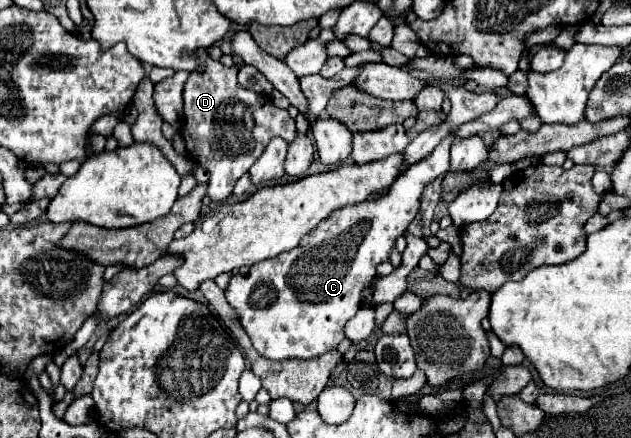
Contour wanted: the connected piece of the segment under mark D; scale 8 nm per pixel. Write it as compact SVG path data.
M197 50L195 54L203 70L193 70L185 82L185 122L181 136L189 156L209 174L207 196L213 202L223 202L233 194L235 182L249 172L273 136L281 136L287 142L293 140L295 120L287 110L277 108L269 96L241 88L237 82L237 66L223 66L207 50Z

